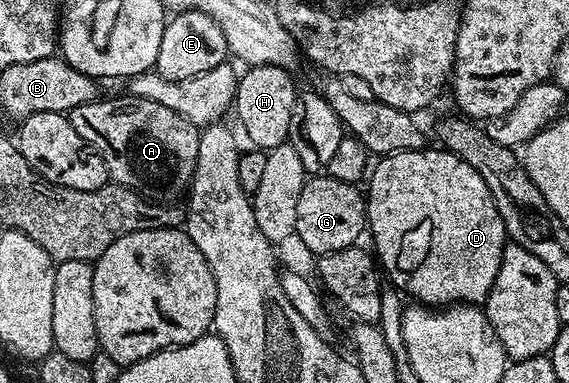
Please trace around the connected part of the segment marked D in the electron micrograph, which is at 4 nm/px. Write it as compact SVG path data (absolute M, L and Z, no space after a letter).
M443 148L398 151L381 157L371 167L366 187L366 226L376 241L375 257L383 273L404 278L403 289L413 294L417 303L429 308L453 304L480 304L487 299L502 264L506 235L502 216L486 188L486 180L466 164L460 155Z

